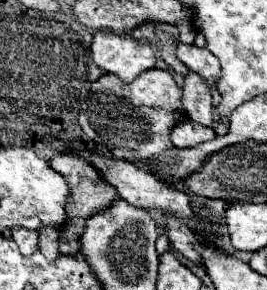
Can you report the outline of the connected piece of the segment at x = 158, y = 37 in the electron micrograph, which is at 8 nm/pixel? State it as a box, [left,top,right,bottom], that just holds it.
[129,22,187,74]

